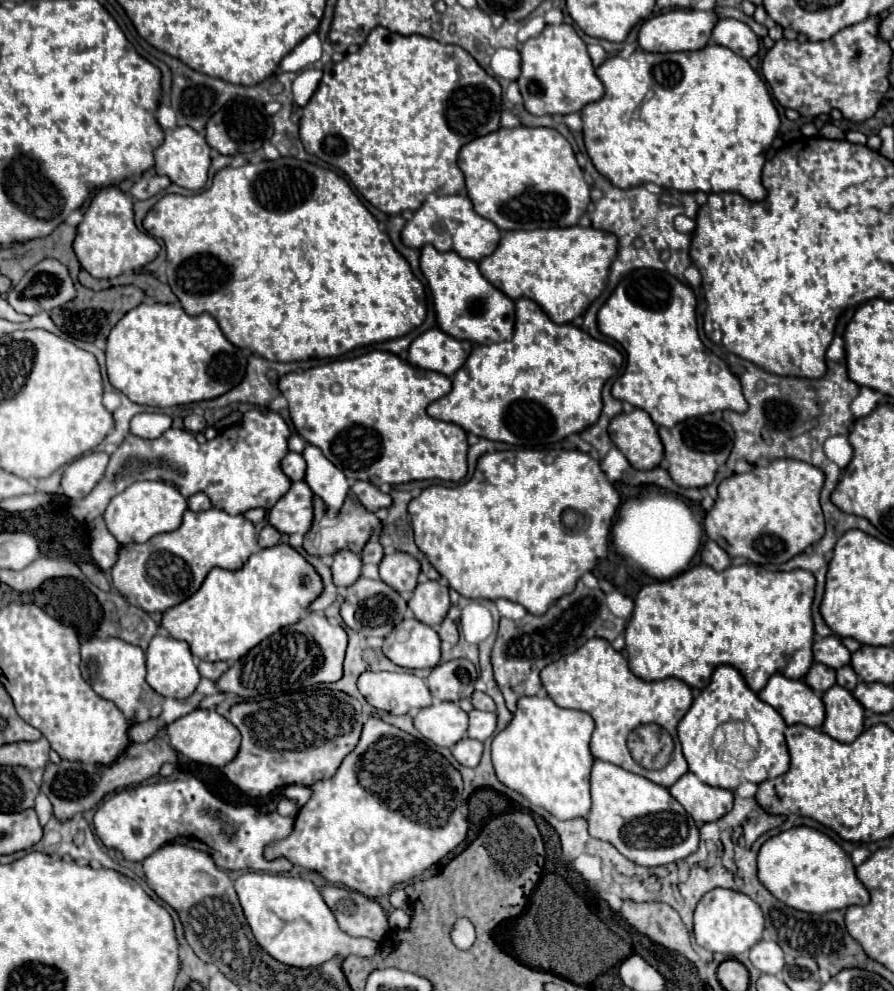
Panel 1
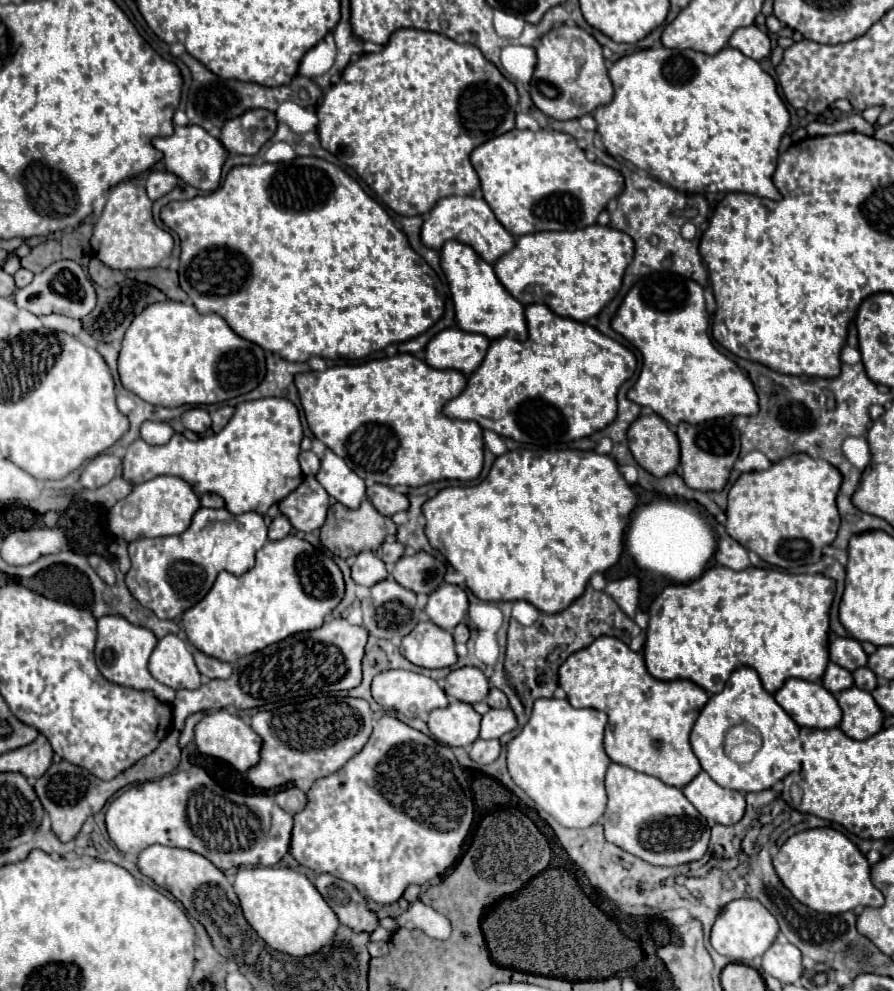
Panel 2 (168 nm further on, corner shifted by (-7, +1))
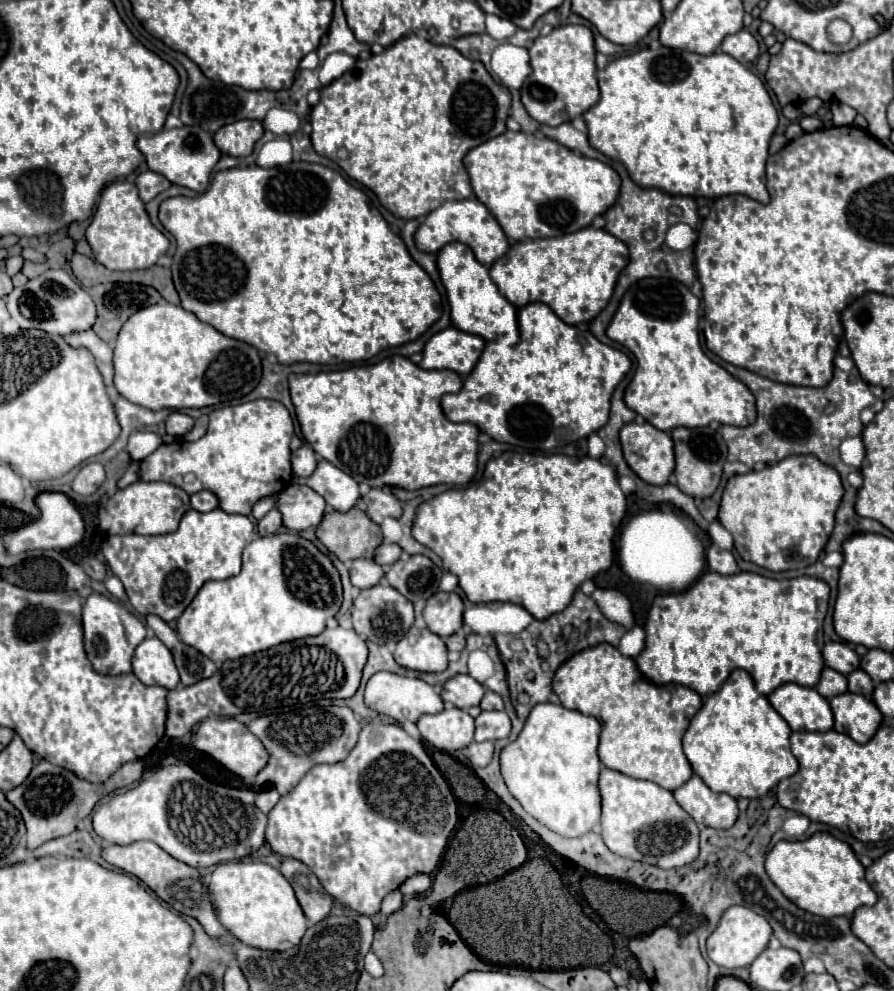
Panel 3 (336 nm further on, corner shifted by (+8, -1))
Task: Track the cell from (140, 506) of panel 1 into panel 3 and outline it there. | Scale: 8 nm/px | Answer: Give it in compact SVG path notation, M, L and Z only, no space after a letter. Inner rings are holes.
M137 481L125 489L119 489L107 503L103 503L103 507L99 511L99 527L107 535L173 533L179 527L179 521L187 509L191 509L191 505L189 505L189 495L183 489L179 489L171 483Z

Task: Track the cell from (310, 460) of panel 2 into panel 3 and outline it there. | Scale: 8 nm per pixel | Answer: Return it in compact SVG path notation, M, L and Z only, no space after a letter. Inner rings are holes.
M301 445L291 453L291 467L297 477L309 477L313 473L313 469L317 467L317 459L311 445Z

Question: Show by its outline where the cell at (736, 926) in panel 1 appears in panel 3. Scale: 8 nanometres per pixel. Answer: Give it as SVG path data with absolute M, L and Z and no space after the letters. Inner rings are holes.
M733 905L729 907L719 925L715 927L715 931L707 937L707 955L711 961L715 961L717 965L735 969L735 967L747 967L753 963L753 959L767 947L769 937L771 937L771 925L765 921L765 917L753 913L751 909L743 907L743 905Z

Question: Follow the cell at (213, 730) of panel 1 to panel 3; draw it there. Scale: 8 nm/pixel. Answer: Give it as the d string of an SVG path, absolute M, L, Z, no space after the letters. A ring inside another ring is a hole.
M217 717L203 719L199 723L197 733L195 733L193 747L197 751L203 751L203 753L211 755L225 769L239 775L247 785L253 783L253 777L265 767L265 763L269 759L269 755L267 755L265 747L261 745L261 741L257 741L257 737L253 733L249 733L249 729L243 723L235 721L235 719L217 719Z

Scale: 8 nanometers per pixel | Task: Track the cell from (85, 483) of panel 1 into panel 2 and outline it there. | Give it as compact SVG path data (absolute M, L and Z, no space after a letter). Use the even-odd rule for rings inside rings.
M98 455L92 459L80 477L80 485L86 489L98 489L106 483L110 483L120 469L120 459L116 455Z

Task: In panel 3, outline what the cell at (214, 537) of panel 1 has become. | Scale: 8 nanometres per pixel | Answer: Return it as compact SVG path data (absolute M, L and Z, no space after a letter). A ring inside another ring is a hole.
M189 509L179 529L167 535L115 535L103 543L111 571L121 579L131 607L139 615L177 619L209 579L229 579L241 571L241 553L255 539L255 529L245 515L227 515L221 509L199 513Z

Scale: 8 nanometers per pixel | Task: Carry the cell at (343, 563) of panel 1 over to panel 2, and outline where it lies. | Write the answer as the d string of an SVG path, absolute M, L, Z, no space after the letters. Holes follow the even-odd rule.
M362 551L356 557L356 561L352 565L352 579L358 585L372 587L378 581L384 581L386 577L388 577L386 565L384 565L384 561L378 555L374 555L372 551Z

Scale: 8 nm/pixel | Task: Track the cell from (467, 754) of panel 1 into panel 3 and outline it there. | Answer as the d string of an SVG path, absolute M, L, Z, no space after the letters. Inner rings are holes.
M483 741L483 743L471 743L463 749L463 755L469 759L473 767L485 767L491 757L493 757L493 743Z

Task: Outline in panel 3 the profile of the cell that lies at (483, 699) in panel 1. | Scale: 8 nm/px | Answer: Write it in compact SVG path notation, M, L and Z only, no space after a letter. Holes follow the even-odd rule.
M485 691L479 707L481 707L481 709L489 709L489 711L491 711L491 709L503 709L503 701L501 701L501 697L499 697L497 693Z

